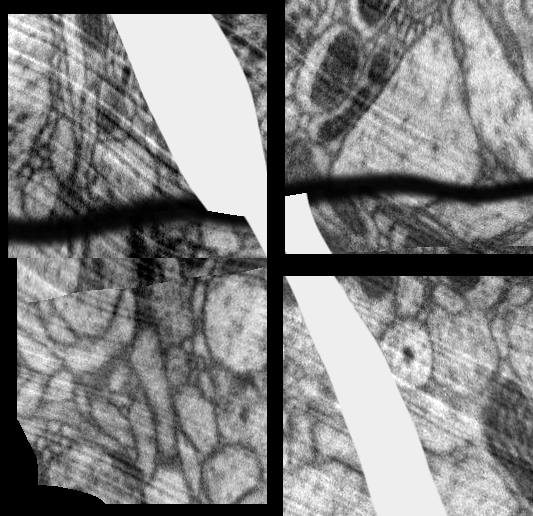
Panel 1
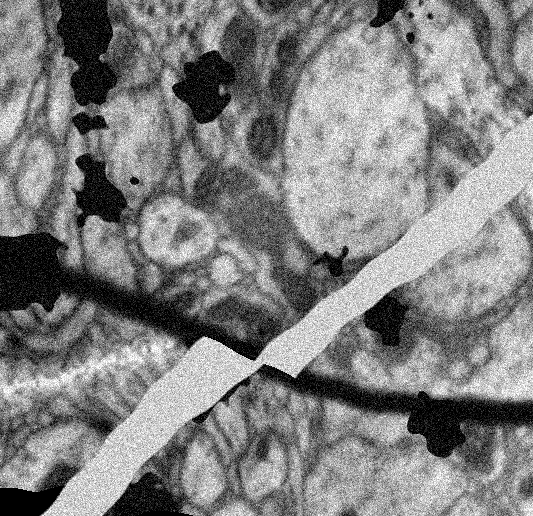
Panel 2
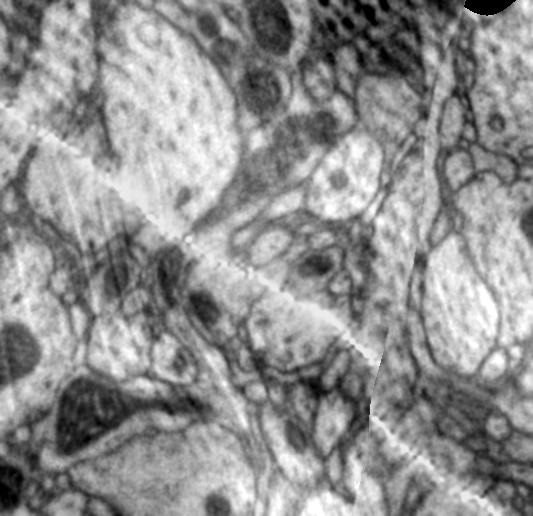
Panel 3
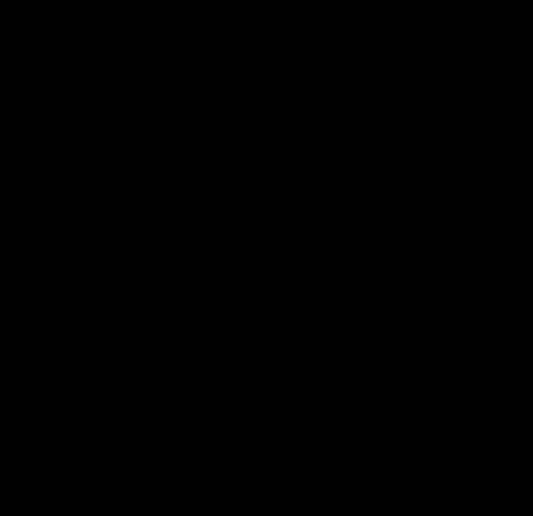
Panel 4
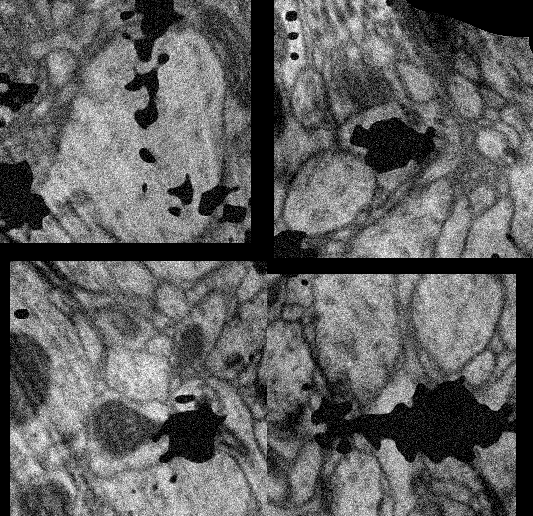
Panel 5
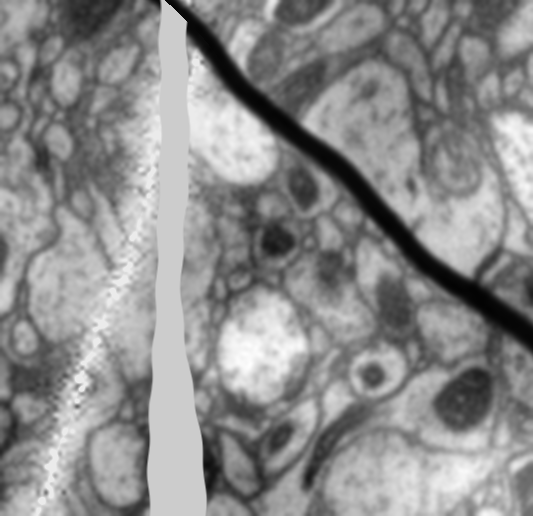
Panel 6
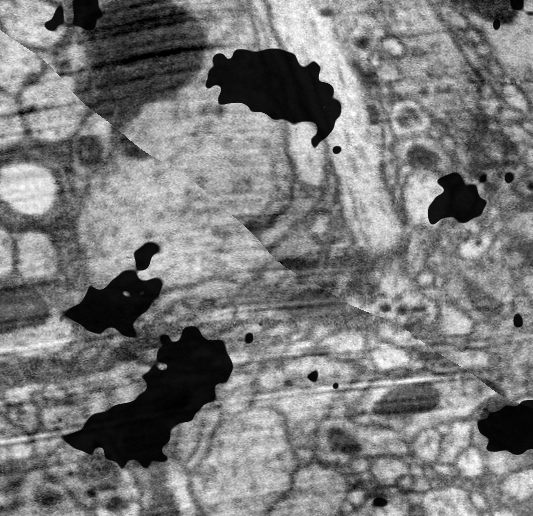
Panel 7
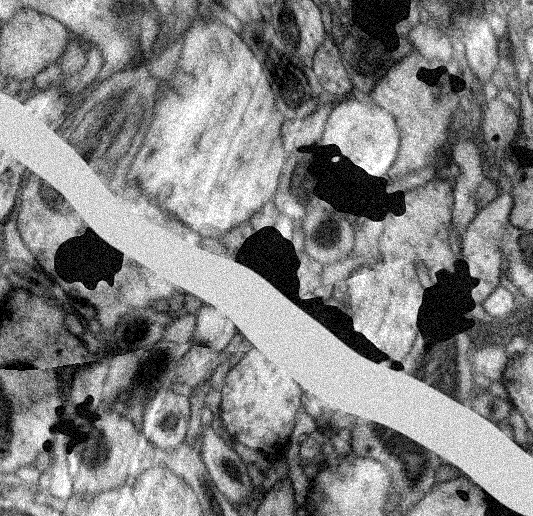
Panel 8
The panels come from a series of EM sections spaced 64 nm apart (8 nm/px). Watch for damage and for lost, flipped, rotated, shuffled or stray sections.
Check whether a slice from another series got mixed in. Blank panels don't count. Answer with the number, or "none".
7

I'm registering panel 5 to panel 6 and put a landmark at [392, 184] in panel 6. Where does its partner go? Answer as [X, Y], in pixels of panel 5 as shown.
[98, 166]

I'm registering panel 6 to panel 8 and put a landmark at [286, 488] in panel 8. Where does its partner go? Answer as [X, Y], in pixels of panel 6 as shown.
[229, 448]

